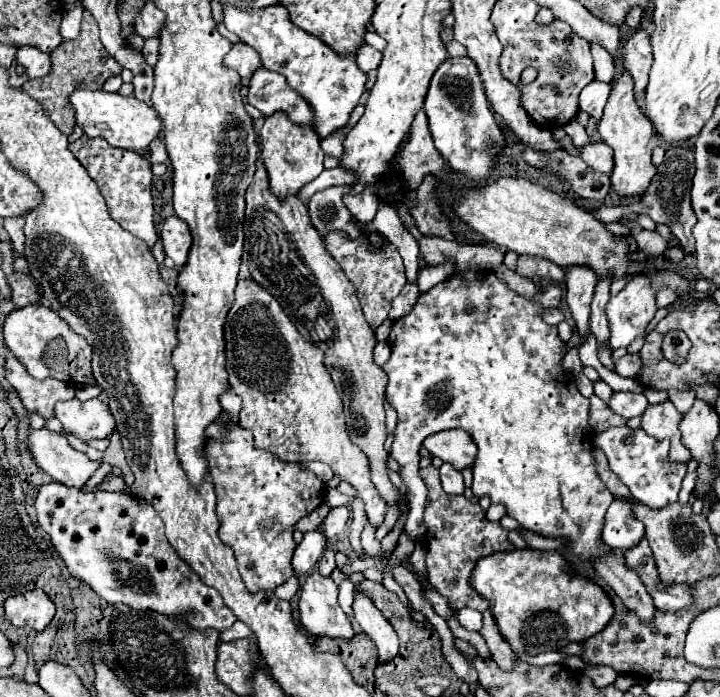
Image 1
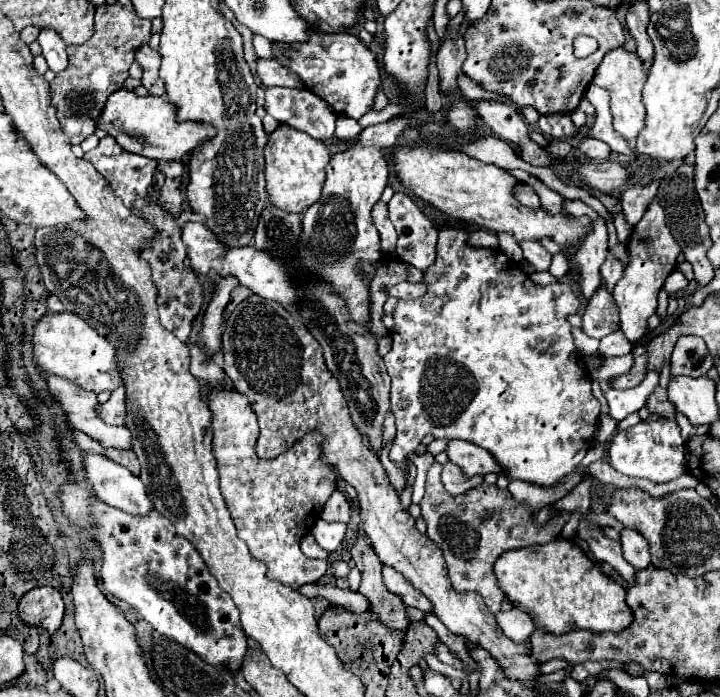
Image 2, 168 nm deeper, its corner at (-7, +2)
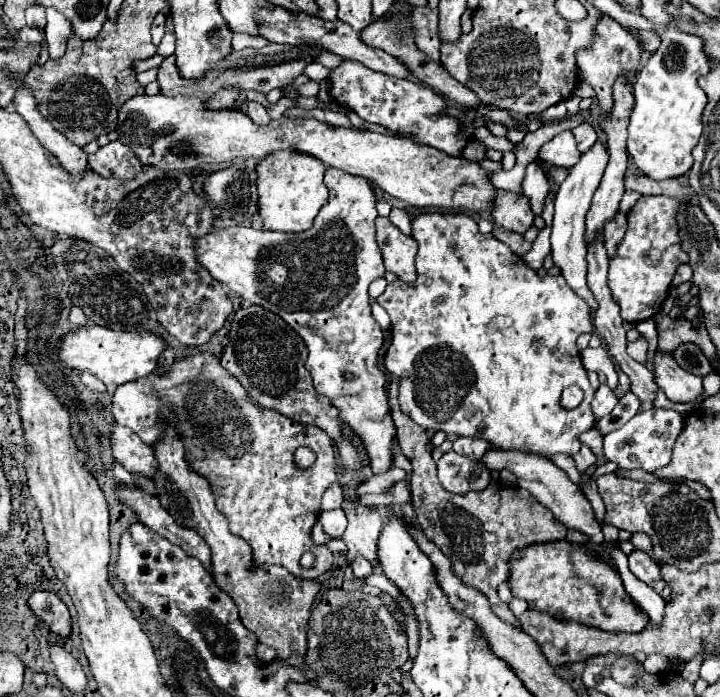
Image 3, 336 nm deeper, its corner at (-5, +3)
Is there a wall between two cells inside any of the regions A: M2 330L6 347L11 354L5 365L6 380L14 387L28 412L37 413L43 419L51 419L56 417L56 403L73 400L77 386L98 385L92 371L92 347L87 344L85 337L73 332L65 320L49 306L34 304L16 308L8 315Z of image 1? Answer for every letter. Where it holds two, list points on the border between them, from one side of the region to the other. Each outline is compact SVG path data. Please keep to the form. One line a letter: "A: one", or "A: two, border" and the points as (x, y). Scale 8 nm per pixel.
A: two, border (11, 355), (35, 378), (52, 377), (70, 382), (76, 386)

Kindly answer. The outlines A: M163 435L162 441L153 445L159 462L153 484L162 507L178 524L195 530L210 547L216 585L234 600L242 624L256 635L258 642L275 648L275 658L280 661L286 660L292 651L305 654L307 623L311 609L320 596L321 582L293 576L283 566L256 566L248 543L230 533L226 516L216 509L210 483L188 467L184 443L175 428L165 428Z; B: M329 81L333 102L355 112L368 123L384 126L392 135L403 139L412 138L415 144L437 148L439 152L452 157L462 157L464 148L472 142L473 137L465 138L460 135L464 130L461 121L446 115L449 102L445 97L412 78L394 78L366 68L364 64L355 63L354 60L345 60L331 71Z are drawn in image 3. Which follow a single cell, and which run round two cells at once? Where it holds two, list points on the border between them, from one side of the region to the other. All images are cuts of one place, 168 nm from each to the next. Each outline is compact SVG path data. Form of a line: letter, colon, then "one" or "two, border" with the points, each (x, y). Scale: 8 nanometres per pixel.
A: one
B: one

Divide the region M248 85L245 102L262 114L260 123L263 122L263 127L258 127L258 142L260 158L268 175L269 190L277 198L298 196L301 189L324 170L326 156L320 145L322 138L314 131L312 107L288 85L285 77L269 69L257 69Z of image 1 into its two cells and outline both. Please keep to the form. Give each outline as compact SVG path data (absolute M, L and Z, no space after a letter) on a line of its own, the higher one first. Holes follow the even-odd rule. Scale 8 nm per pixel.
M264 68L257 69L248 85L245 102L261 112L261 119L280 112L289 117L292 123L313 127L312 107L288 85L280 73Z
M278 112L261 119L263 127L258 127L260 142L260 158L267 171L269 190L277 198L298 196L324 170L324 149L321 148L322 138L314 131L314 127L302 127L292 123L286 115Z

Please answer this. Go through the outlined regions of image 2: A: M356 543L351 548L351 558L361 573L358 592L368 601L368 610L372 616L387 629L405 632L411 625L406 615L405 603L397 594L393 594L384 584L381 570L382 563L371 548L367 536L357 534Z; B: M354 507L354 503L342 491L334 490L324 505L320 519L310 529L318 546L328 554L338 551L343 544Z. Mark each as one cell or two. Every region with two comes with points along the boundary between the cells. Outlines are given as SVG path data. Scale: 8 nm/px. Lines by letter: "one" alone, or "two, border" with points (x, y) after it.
A: one
B: two, border (320, 518), (333, 521), (346, 524)

